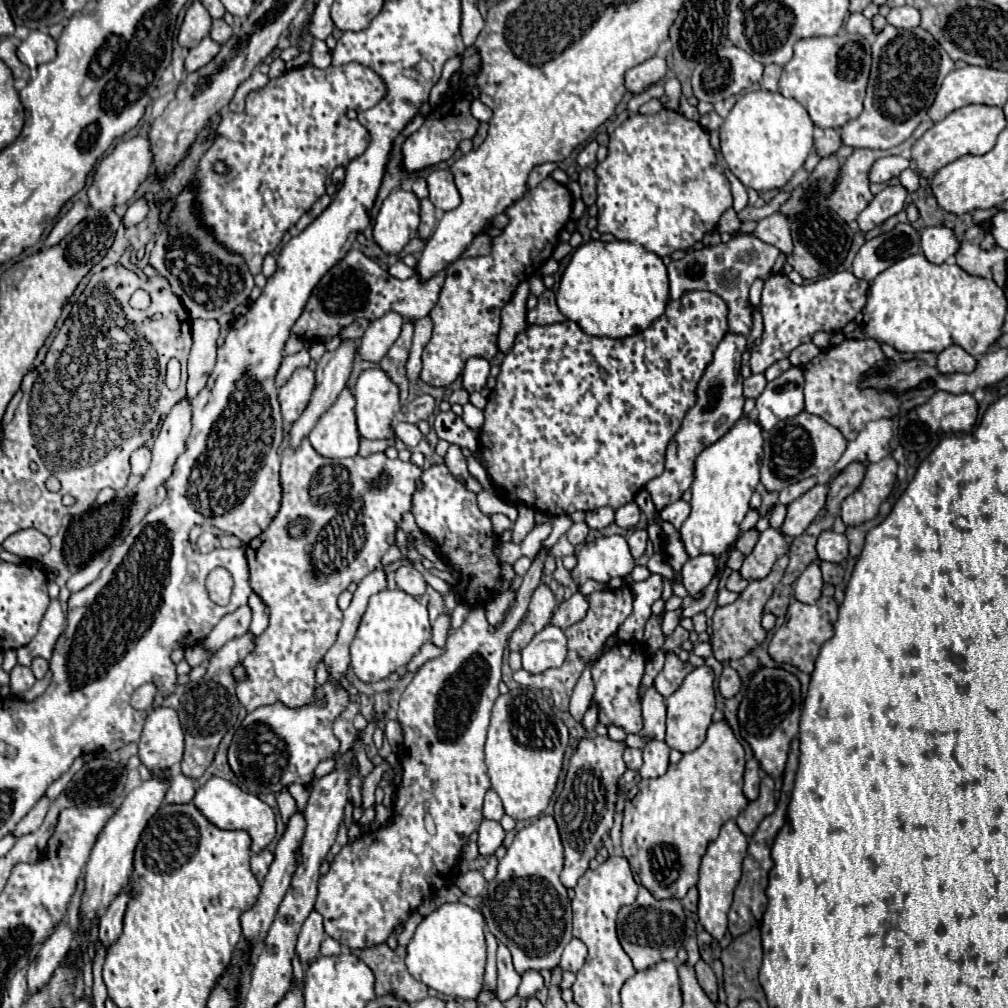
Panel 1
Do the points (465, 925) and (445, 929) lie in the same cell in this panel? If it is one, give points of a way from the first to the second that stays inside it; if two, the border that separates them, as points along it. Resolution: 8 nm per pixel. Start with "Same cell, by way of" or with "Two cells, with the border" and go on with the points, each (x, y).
Same cell, by way of (455, 927)

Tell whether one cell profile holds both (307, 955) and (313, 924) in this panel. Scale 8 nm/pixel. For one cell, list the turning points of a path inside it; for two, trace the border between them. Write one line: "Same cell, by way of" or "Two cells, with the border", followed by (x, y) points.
Same cell, by way of (301, 949)

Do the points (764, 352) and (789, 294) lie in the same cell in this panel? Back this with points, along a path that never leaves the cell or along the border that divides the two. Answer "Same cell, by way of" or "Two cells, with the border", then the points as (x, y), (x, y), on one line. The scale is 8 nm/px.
Same cell, by way of (770, 332)

